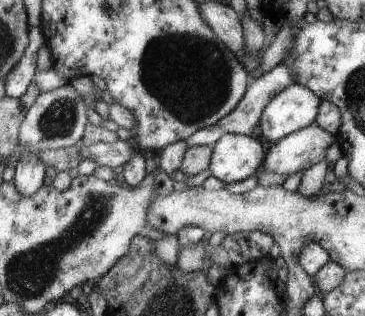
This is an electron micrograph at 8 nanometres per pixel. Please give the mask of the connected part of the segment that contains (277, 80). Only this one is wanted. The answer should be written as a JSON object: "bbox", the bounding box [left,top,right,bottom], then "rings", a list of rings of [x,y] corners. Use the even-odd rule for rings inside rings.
{"bbox":[185,65,295,147],"rings":[[[277,65],[273,69],[266,71],[263,75],[249,80],[249,85],[247,86],[246,93],[243,94],[241,101],[233,110],[230,111],[225,117],[219,119],[214,125],[207,126],[205,128],[198,129],[194,134],[185,139],[185,145],[187,147],[197,147],[197,146],[212,146],[215,141],[217,141],[223,135],[229,134],[243,134],[249,135],[255,125],[259,123],[259,118],[261,117],[262,109],[273,99],[274,95],[277,95],[279,91],[285,89],[287,85],[295,82],[295,75],[291,73],[291,69],[287,65]]]}

